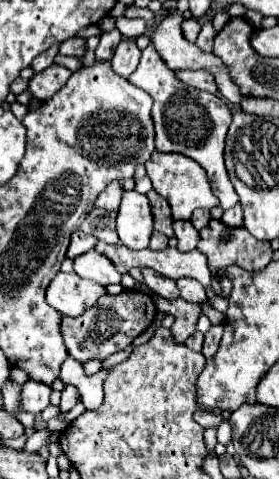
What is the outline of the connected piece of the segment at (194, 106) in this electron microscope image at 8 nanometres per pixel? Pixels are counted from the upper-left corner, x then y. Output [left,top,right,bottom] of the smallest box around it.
[129,44,239,210]

